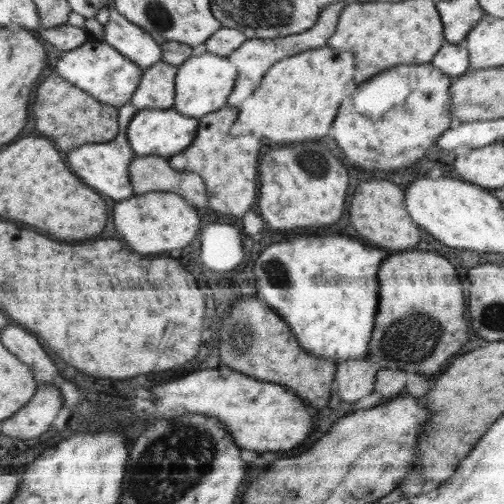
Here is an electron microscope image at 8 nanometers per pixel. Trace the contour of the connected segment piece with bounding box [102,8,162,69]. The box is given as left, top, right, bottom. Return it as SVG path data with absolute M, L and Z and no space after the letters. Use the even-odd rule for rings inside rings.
M108 8L108 12L109 21L103 25L102 40L119 49L128 60L135 61L143 69L162 61L162 47L150 38L150 34L146 34L139 25L132 24L116 9Z

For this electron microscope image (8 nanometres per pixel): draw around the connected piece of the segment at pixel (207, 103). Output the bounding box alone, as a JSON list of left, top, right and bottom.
[172,52,237,119]

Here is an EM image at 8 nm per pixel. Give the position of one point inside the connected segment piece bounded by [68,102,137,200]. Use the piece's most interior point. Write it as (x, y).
(106, 166)

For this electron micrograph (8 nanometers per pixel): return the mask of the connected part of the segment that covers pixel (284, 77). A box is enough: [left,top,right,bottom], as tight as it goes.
[230,48,356,144]

